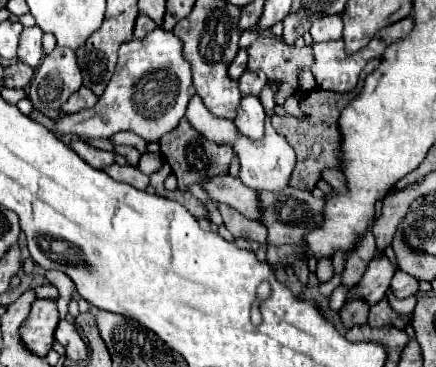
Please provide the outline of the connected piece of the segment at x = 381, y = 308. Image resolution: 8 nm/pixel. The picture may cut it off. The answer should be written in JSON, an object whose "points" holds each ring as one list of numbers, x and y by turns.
{"points":[[382,298,378,304,374,304,370,308,370,318,368,318,368,324,370,326,396,326,396,328,404,328,404,324,408,322,410,318,406,316,400,316,392,310,392,306,388,304,388,298]]}

